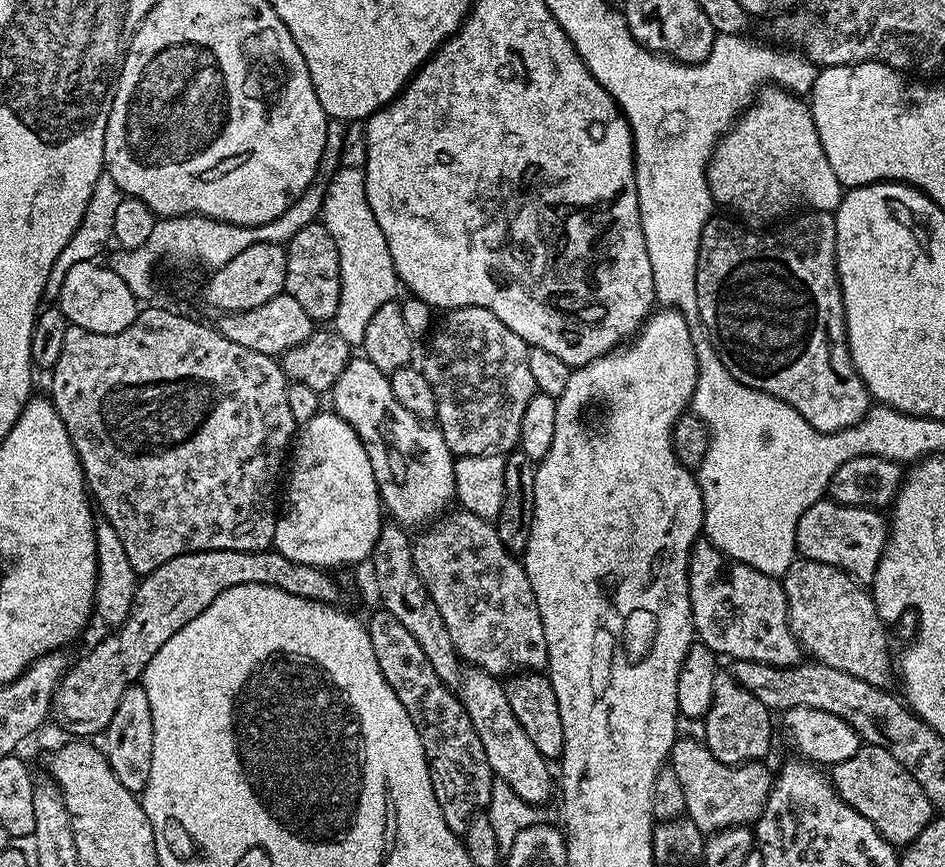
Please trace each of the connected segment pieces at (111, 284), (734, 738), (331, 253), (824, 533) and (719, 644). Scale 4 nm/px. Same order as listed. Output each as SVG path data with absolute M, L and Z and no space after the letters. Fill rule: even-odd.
M78 262L66 273L66 282L58 297L58 307L73 328L90 330L94 334L118 334L134 322L138 311L138 298L122 282L122 278L113 268L99 262Z
M717 671L714 678L714 698L710 710L702 718L704 724L703 743L707 744L710 754L723 764L751 764L763 761L764 755L772 748L773 713L754 694L750 694L733 678L731 671Z
M313 222L302 226L302 230L298 230L298 234L288 240L286 251L286 295L295 298L314 322L335 321L340 297L340 259L338 246L334 246L334 238L330 238L323 223Z
M821 498L802 518L796 527L796 551L805 560L822 562L840 568L853 580L868 586L878 570L878 562L888 544L889 525L874 508L855 508L836 504L830 498Z
M701 538L696 541L692 548L692 553L688 559L688 581L690 582L690 610L692 611L692 626L695 635L698 637L699 643L705 644L708 649L715 652L717 657L731 658L732 660L753 660L754 662L766 662L772 664L775 668L792 668L796 664L801 663L802 649L799 642L794 638L794 634L788 625L788 603L786 602L786 594L784 593L783 583L777 577L762 574L762 570L754 570L754 566L746 566L742 562L732 560L724 553L717 550L711 540Z

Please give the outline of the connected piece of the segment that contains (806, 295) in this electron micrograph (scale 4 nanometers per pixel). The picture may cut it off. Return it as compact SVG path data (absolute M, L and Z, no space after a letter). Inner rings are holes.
M811 210L803 213L801 220L793 222L789 228L781 232L768 232L763 236L760 232L747 232L728 220L713 218L702 230L700 235L700 249L698 250L698 266L696 267L696 297L698 298L698 310L700 311L700 323L703 324L708 339L711 340L722 366L734 374L738 382L742 382L751 388L762 390L782 402L786 402L814 430L819 432L837 432L843 428L849 428L858 423L868 413L870 397L868 388L862 382L862 378L856 373L856 367L852 364L850 350L848 349L848 335L846 334L846 322L844 321L844 303L840 293L840 279L836 273L836 217L831 212L814 212Z

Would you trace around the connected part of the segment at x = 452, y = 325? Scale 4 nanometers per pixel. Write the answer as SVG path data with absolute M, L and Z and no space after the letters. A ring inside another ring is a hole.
M453 308L445 316L448 317L441 322L440 329L438 329L438 324L435 331L431 333L431 336L433 335L432 345L428 348L428 357L425 358L424 364L422 363L422 371L426 374L426 382L430 382L430 387L434 390L434 398L436 399L435 423L446 438L446 446L452 451L453 457L485 456L487 452L507 454L513 451L520 443L522 414L526 412L526 405L530 402L530 398L537 393L534 377L530 372L530 362L528 361L530 346L521 336L514 334L514 330L507 328L495 314L485 308Z

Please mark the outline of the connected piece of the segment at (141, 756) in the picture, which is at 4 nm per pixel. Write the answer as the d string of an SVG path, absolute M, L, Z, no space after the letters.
M143 683L131 684L118 701L118 710L110 718L110 726L102 734L102 751L114 770L114 778L126 786L126 790L143 793L146 782L150 782L150 758L154 754L154 722L150 714L150 698L146 698Z

